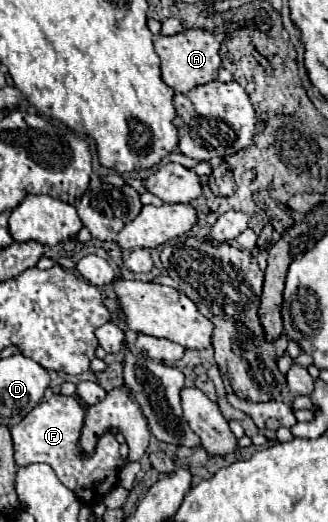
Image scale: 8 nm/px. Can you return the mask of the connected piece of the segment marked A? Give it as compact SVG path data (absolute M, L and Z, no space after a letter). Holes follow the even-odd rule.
M225 27L209 33L209 31L183 31L171 37L157 35L155 37L155 51L161 57L161 79L167 87L171 87L177 93L185 93L197 85L211 83L217 79L217 71L221 67L219 57L219 45L225 37ZM219 33L219 35L217 35Z

